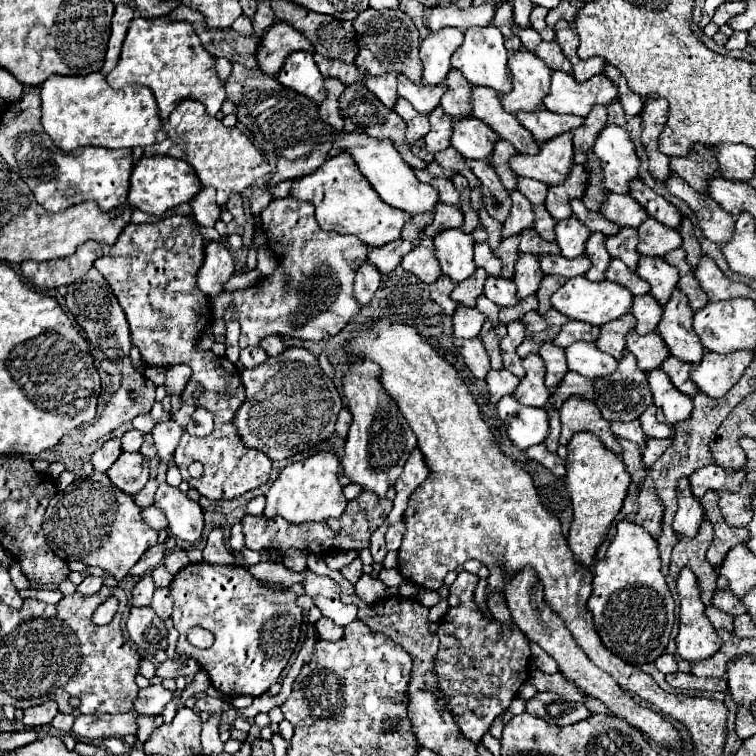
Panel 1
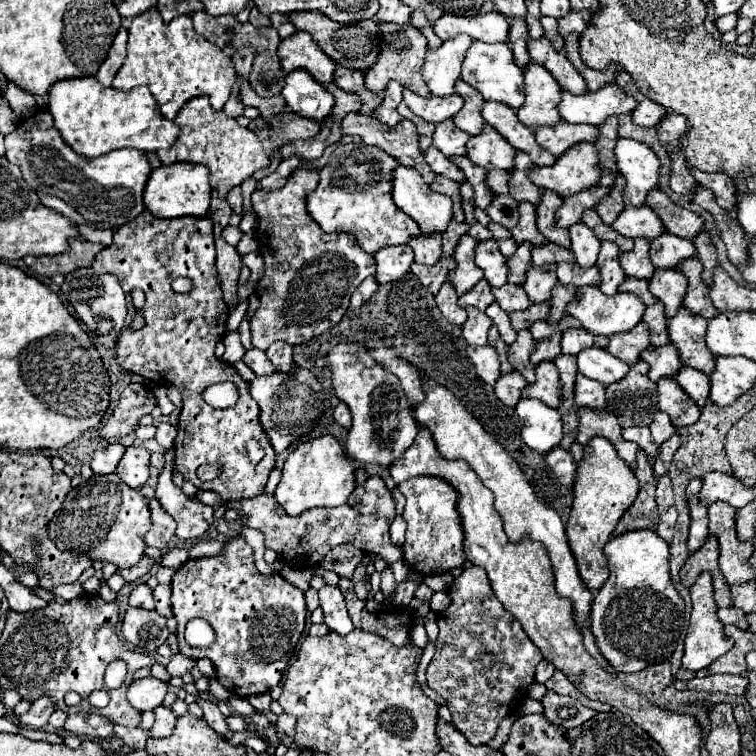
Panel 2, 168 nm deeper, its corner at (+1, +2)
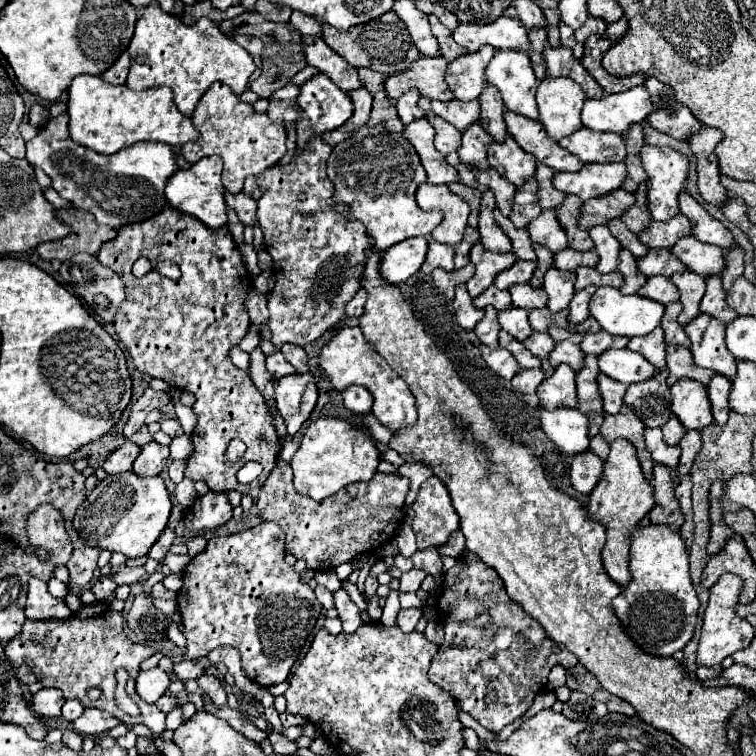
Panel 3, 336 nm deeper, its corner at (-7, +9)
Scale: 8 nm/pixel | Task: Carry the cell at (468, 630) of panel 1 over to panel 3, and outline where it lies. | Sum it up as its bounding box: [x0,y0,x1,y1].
[429,551,577,733]

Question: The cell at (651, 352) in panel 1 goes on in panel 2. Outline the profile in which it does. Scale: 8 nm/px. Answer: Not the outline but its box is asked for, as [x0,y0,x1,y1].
[641,344,683,382]

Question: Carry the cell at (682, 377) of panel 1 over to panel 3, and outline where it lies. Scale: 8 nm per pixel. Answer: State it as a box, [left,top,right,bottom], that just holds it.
[705,373,731,425]

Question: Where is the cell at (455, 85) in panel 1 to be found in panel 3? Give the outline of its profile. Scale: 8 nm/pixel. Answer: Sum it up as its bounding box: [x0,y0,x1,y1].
[479,85,507,141]

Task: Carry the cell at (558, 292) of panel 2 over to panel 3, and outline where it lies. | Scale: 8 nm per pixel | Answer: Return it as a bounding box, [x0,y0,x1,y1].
[569,285,597,325]

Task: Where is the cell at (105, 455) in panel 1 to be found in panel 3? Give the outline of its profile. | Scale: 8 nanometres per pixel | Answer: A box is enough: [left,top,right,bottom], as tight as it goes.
[103,441,139,473]

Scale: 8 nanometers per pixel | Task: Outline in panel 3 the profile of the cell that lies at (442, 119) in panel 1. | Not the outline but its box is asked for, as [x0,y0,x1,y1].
[457,123,491,169]

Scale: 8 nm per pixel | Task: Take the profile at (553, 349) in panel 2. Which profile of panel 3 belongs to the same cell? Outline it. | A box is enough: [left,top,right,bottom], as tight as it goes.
[549,333,583,371]

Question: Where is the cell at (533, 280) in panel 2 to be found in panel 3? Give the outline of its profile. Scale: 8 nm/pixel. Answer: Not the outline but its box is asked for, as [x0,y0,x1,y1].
[543,267,575,313]

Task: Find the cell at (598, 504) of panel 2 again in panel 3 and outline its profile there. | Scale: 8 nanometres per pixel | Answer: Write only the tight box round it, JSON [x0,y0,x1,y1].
[587,439,653,585]

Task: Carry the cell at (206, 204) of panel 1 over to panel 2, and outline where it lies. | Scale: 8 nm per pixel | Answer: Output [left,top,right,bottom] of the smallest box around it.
[211,192,233,228]

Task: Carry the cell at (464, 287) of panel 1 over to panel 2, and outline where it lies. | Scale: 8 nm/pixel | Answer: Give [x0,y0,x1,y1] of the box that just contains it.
[459,280,495,312]

